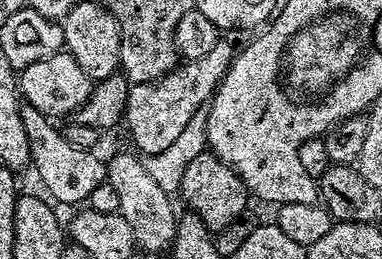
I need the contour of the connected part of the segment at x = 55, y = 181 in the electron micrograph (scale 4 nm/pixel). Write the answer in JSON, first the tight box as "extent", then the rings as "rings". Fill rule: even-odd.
{"extent":[18,100,107,204],"rings":[[[25,100],[19,101],[18,111],[20,120],[24,121],[25,136],[28,137],[31,169],[35,170],[48,190],[47,195],[55,203],[76,204],[87,201],[92,189],[107,179],[107,163],[102,158],[100,160],[95,151],[76,148],[75,145],[69,144],[61,129],[57,125],[54,126],[51,123],[53,121],[38,108],[32,107],[32,104]]]}

